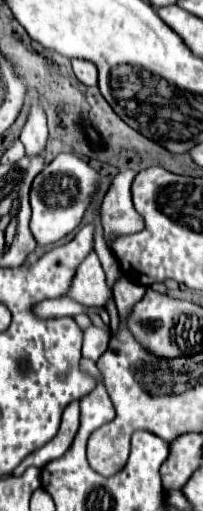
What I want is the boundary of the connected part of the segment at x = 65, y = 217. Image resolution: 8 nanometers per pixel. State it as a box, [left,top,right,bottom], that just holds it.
[31,152,97,244]

